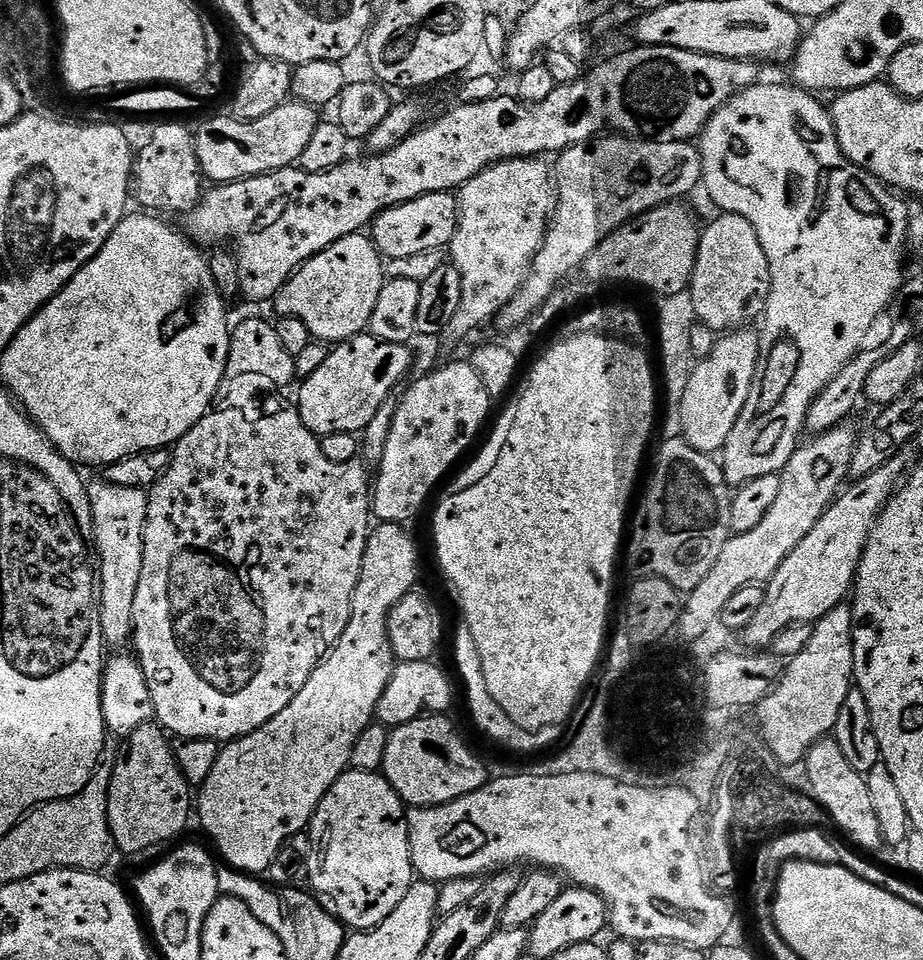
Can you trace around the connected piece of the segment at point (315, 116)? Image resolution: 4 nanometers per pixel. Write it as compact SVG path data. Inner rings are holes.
M289 102L266 114L266 118L236 120L230 114L224 114L206 121L194 132L200 171L213 185L219 186L293 167L302 150L306 150L314 130L322 123L322 116L316 112L319 111L311 104Z

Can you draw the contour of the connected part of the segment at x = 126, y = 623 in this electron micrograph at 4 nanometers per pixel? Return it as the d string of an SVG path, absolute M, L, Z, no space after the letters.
M107 482L87 485L88 497L92 503L92 529L96 532L96 551L100 573L100 625L104 631L105 645L129 643L134 614L134 594L138 594L138 578L142 578L144 557L144 523L148 513L148 492L143 488L127 488Z

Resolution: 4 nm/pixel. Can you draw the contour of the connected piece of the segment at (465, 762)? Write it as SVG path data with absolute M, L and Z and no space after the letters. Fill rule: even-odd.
M425 714L416 720L399 724L388 733L382 774L405 805L412 808L432 808L435 804L449 804L452 800L476 792L490 779L490 773L484 769L483 762L460 741L458 733L452 732L451 722L444 719L448 718L440 714Z

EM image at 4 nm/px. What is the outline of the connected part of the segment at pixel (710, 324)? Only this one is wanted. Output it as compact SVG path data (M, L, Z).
M729 212L717 215L717 220L712 220L700 234L700 245L698 245L698 254L694 262L694 274L692 275L692 283L690 285L690 295L692 305L694 306L695 319L708 327L709 330L717 334L727 334L737 328L742 328L753 323L752 319L763 317L764 307L768 305L768 295L770 294L770 262L766 258L766 250L762 250L762 242L758 242L758 234L754 230L754 226L750 226L750 222L746 222L746 218L742 218L738 214L730 214Z

